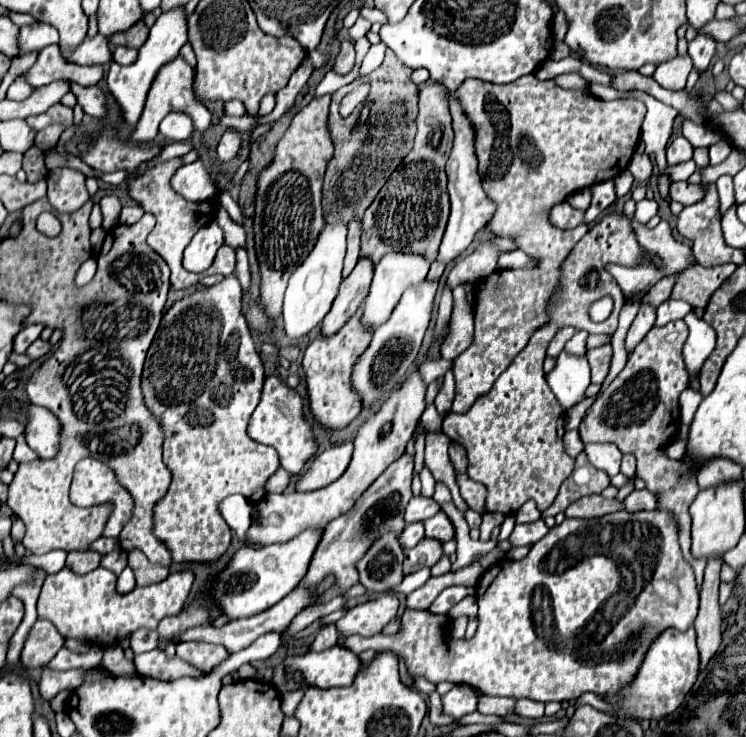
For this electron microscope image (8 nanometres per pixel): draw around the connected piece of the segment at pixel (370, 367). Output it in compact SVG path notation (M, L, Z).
M428 278L416 286L410 286L402 294L392 316L382 326L376 328L370 348L362 354L362 358L358 358L358 364L354 366L354 374L352 374L352 384L362 396L364 406L372 406L376 400L386 398L388 392L392 392L392 388L408 372L410 364L416 360L424 332L430 322L436 288L438 288L438 280L428 280Z

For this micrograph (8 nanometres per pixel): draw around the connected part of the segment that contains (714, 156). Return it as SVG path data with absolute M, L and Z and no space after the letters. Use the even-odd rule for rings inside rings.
M716 142L716 144L712 144L710 148L708 148L708 152L710 152L710 164L714 166L714 164L720 164L722 160L726 160L726 156L730 154L730 146L726 144L726 142Z

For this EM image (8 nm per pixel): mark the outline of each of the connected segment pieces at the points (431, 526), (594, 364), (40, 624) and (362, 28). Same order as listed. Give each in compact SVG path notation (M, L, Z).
M444 512L434 514L430 520L424 520L424 534L426 538L438 540L438 542L448 542L454 538L454 528L452 522Z
M606 344L606 346L594 348L594 350L590 350L586 356L588 356L590 368L592 368L592 384L602 384L604 378L608 376L608 370L610 370L612 346Z
M36 620L28 632L20 660L26 668L42 668L56 656L62 644L64 638L50 620Z
M360 16L354 26L348 30L349 36L353 41L356 41L368 33L371 29L371 25L369 21Z

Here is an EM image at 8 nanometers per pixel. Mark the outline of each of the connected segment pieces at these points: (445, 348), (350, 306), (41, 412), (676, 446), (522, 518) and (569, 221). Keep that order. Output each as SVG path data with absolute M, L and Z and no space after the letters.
M460 282L454 288L454 310L452 310L452 320L450 320L450 334L442 342L442 358L446 360L454 360L454 356L460 356L462 350L466 350L474 338L472 310L466 302L464 284L466 282Z
M360 258L356 268L350 272L350 276L342 280L338 300L332 304L330 312L322 322L324 336L332 336L334 332L338 332L346 324L346 320L350 320L350 316L358 310L358 306L364 302L364 298L370 292L372 274L374 274L372 260Z
M28 406L28 426L26 426L26 440L28 446L38 452L40 458L50 460L60 450L60 434L62 426L60 420L42 406Z
M674 440L666 448L666 455L674 460L681 460L686 452L686 440Z
M529 500L518 510L518 514L514 516L516 518L516 524L530 524L539 520L541 512L538 510L536 503L533 500Z
M560 202L560 204L552 206L550 212L548 212L550 224L560 228L560 230L568 230L568 228L580 226L582 218L584 218L584 212L576 212L568 202Z

